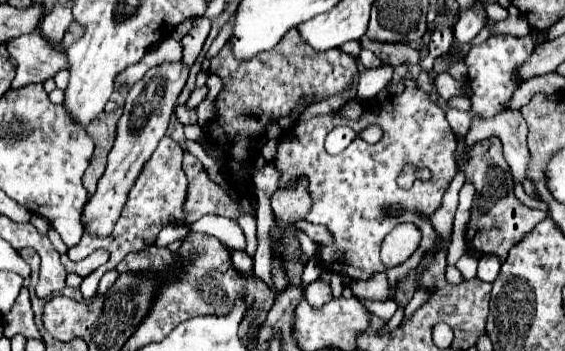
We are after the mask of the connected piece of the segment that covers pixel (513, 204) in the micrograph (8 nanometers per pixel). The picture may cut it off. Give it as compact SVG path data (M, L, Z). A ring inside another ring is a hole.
M460 137L458 147L456 147L456 157L458 157L458 167L466 171L466 179L472 181L476 187L476 199L474 199L472 217L466 229L466 241L470 243L472 249L478 249L478 253L482 255L496 253L504 261L510 247L514 247L526 233L530 233L530 229L534 229L542 219L546 219L548 213L540 209L530 209L518 201L512 189L514 179L512 179L510 167L506 165L502 157L502 143L498 139L490 137L472 147L466 147L464 139ZM466 151L470 153L470 163L460 161L462 153Z

